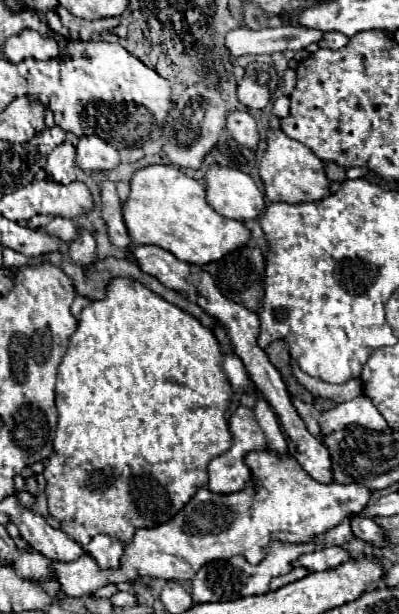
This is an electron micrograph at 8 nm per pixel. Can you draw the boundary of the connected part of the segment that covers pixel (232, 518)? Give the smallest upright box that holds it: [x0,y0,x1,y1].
[53,451,371,597]

